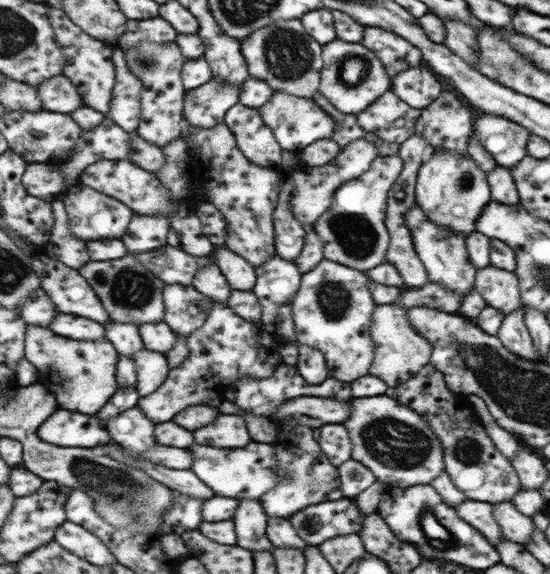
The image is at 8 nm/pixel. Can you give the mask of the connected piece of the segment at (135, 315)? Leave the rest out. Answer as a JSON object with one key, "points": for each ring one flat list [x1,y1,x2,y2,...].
{"points":[[132,254,116,260,88,261,77,270,94,289,110,320,140,326,142,323,158,323,166,316,163,292,167,283,154,276]]}

